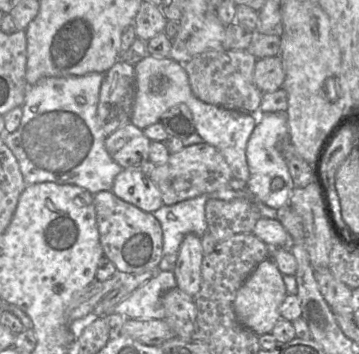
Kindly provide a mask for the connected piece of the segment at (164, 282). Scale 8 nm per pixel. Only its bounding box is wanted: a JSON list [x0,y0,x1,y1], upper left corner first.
[107,271,176,320]

